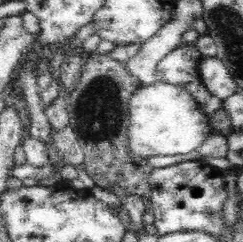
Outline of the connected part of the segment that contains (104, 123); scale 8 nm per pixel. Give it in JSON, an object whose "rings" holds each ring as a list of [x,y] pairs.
{"rings":[[[94,51],[88,53],[80,82],[70,92],[69,126],[76,131],[78,139],[80,139],[85,154],[83,166],[85,166],[87,174],[94,179],[96,187],[122,199],[126,196],[140,196],[147,202],[148,198],[151,198],[149,177],[153,168],[148,164],[148,157],[139,157],[128,149],[128,124],[130,124],[128,102],[135,90],[143,85],[139,78],[128,71],[125,62],[116,61],[108,53],[95,54]]]}

